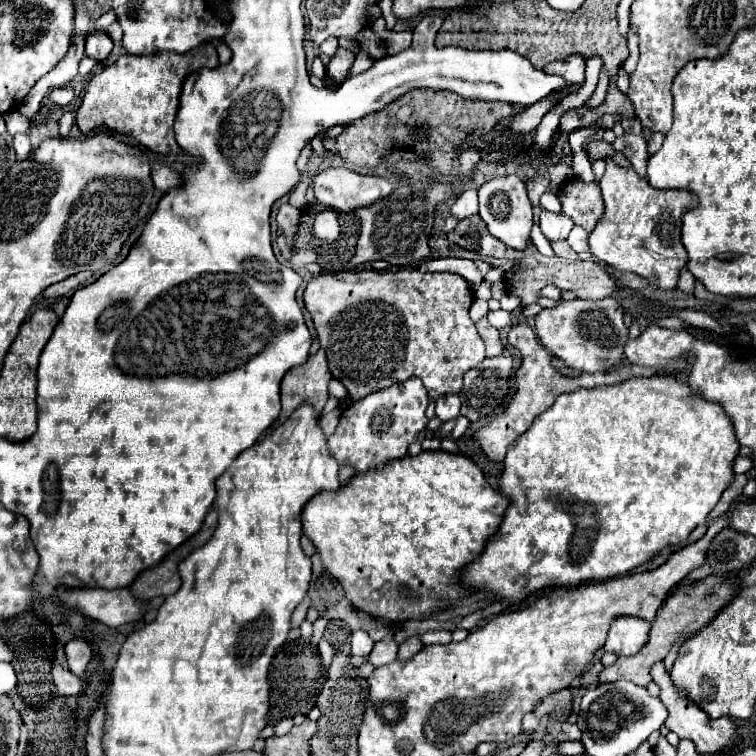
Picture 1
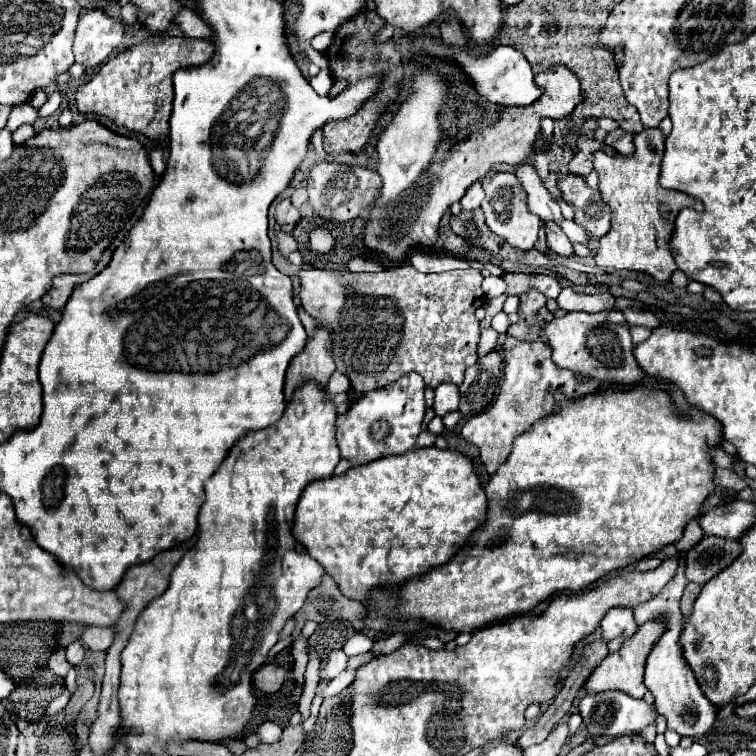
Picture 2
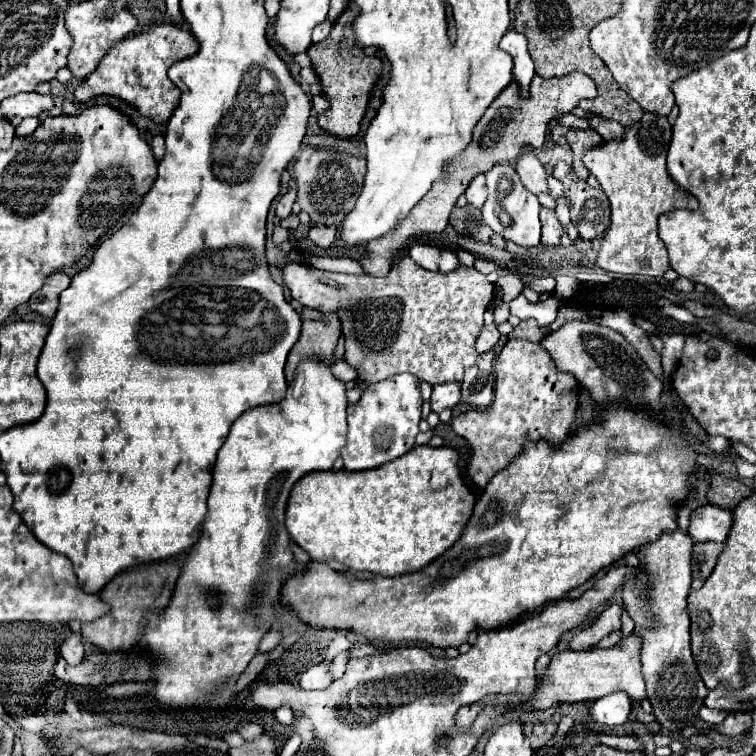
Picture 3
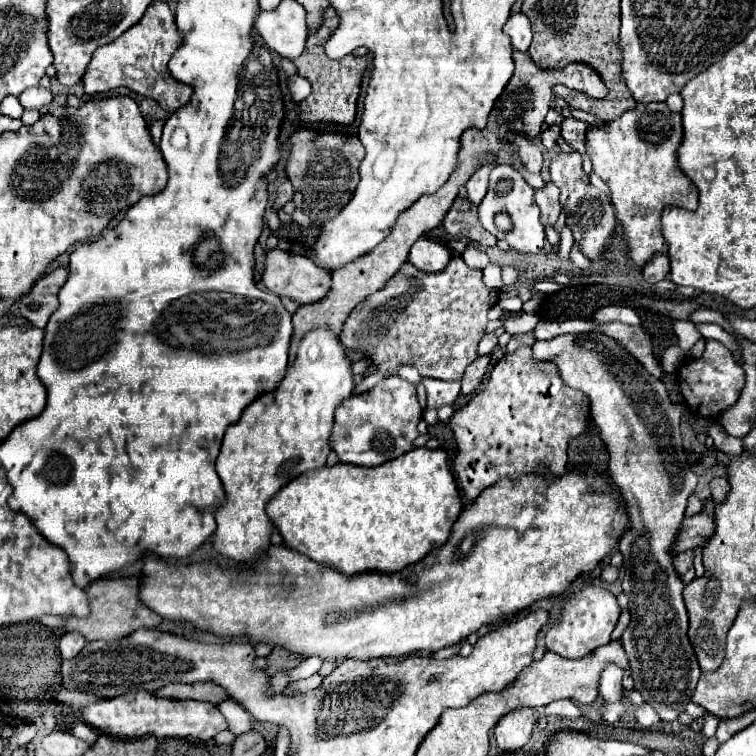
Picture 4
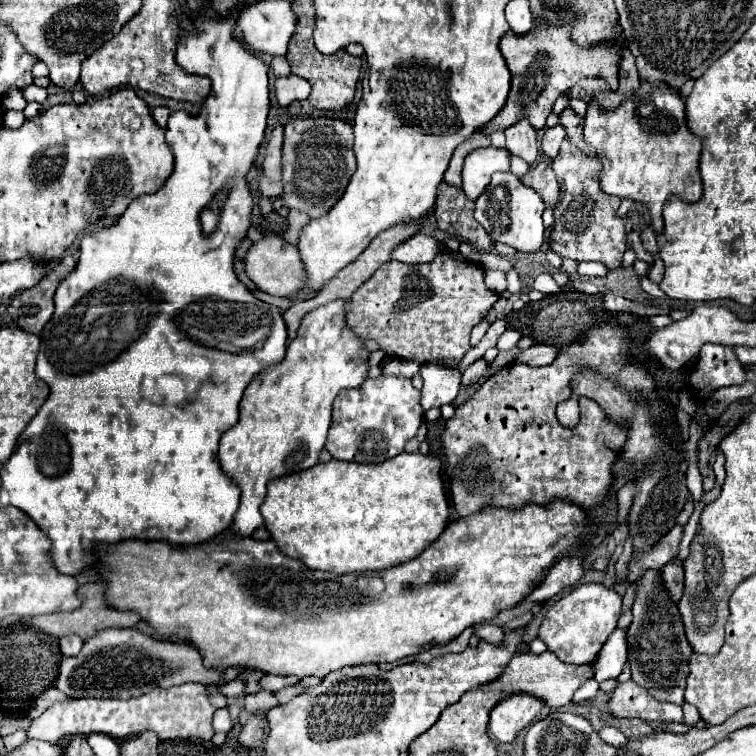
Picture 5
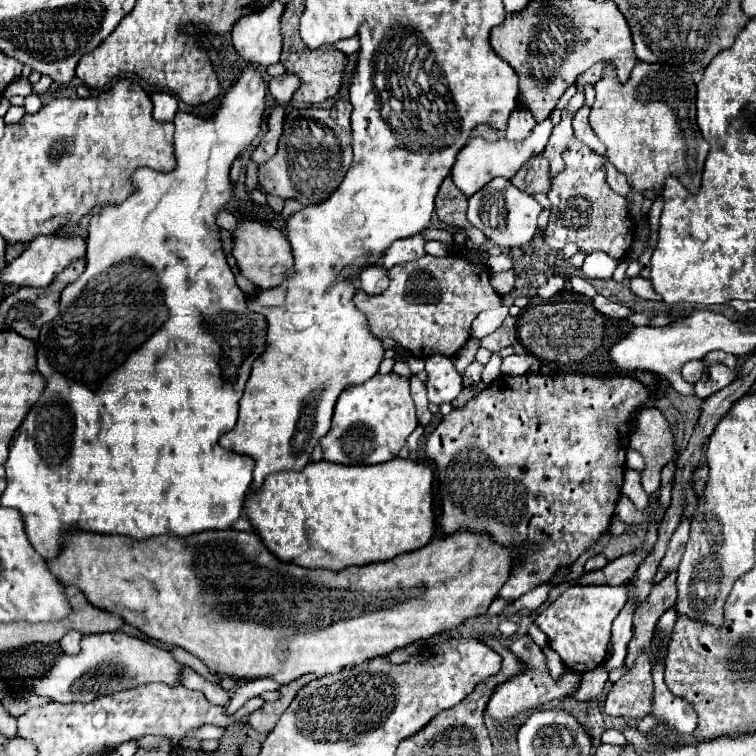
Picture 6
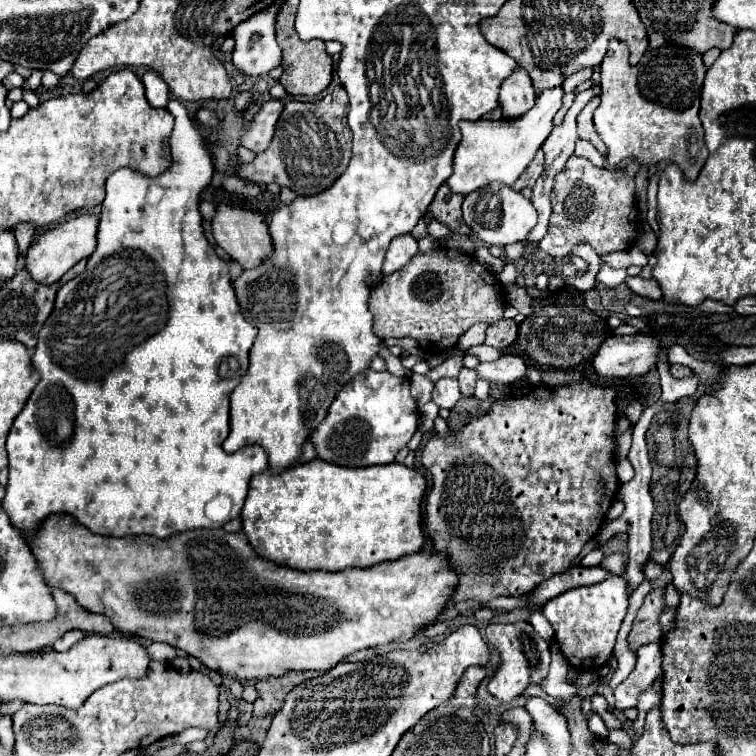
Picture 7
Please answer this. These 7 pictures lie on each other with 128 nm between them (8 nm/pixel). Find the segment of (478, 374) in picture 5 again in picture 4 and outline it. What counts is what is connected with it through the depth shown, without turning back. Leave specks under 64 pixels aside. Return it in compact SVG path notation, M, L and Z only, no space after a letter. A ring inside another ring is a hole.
M478 356L464 372L462 376L462 394L474 394L488 370L488 364L490 364L490 356Z

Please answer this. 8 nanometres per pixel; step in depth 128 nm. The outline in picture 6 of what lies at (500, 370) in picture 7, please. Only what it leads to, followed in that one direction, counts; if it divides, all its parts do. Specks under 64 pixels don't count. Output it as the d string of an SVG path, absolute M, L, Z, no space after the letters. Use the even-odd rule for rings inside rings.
M512 354L512 356L506 356L502 360L502 374L508 374L508 376L520 376L520 374L526 374L528 372L528 366L536 360L536 356L532 354L526 354L526 356L518 356L518 354Z

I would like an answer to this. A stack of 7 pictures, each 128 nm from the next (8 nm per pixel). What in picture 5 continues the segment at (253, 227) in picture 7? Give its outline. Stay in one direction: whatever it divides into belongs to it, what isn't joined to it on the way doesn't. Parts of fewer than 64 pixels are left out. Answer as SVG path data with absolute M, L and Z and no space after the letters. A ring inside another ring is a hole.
M262 234L260 240L252 242L244 256L244 270L246 276L262 290L272 296L290 296L302 288L302 282L306 278L302 260L298 256L298 248L286 242L282 236L276 234Z

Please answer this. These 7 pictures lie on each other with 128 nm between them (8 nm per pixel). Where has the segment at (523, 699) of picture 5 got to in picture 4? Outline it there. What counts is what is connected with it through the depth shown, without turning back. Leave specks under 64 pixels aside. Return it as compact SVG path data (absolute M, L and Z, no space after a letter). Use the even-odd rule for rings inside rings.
M516 708L516 712L504 714L494 726L494 736L504 752L520 750L534 728L534 708Z

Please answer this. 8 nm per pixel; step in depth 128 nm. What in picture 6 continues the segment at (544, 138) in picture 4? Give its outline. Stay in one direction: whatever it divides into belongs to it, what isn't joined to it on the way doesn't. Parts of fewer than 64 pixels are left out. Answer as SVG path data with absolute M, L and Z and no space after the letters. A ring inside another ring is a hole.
M576 92L574 98L570 100L570 104L562 110L562 120L560 120L560 124L554 126L552 136L550 136L550 140L548 140L548 144L546 144L544 152L542 152L548 158L548 162L550 162L550 178L554 178L560 172L560 168L564 166L562 152L564 152L564 148L568 148L568 144L574 138L574 132L572 132L572 116L582 106L584 106L584 92Z

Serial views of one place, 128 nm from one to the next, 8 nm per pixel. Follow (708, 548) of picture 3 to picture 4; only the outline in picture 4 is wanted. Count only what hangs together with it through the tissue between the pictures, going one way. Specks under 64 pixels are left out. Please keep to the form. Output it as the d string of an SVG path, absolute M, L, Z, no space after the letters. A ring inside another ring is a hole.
M692 550L676 554L674 556L674 568L676 574L684 580L684 584L688 584L694 578L694 566L692 566Z

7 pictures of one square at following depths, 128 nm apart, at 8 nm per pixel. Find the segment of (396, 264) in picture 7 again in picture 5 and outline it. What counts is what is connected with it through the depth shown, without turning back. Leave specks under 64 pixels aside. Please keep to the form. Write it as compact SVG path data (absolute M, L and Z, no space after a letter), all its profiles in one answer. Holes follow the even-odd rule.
M422 232L414 234L412 238L398 244L392 252L392 260L406 262L406 264L424 264L432 262L436 256L436 240Z

